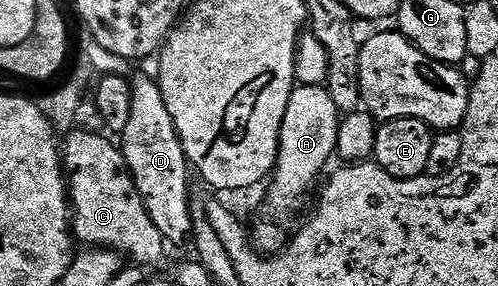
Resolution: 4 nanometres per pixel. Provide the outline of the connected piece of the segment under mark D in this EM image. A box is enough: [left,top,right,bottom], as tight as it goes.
[120,74,192,244]

